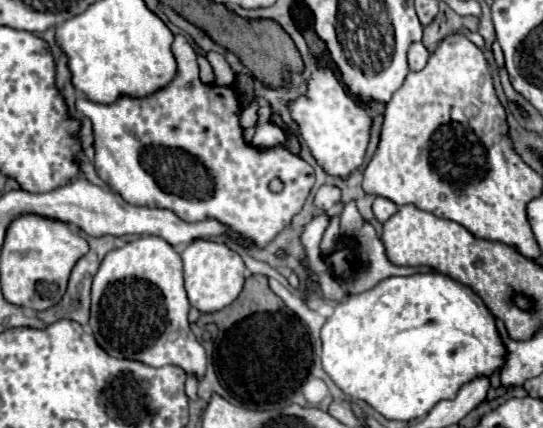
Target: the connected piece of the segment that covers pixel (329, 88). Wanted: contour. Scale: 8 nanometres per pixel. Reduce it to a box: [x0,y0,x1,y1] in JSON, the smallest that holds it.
[288,62,374,178]

